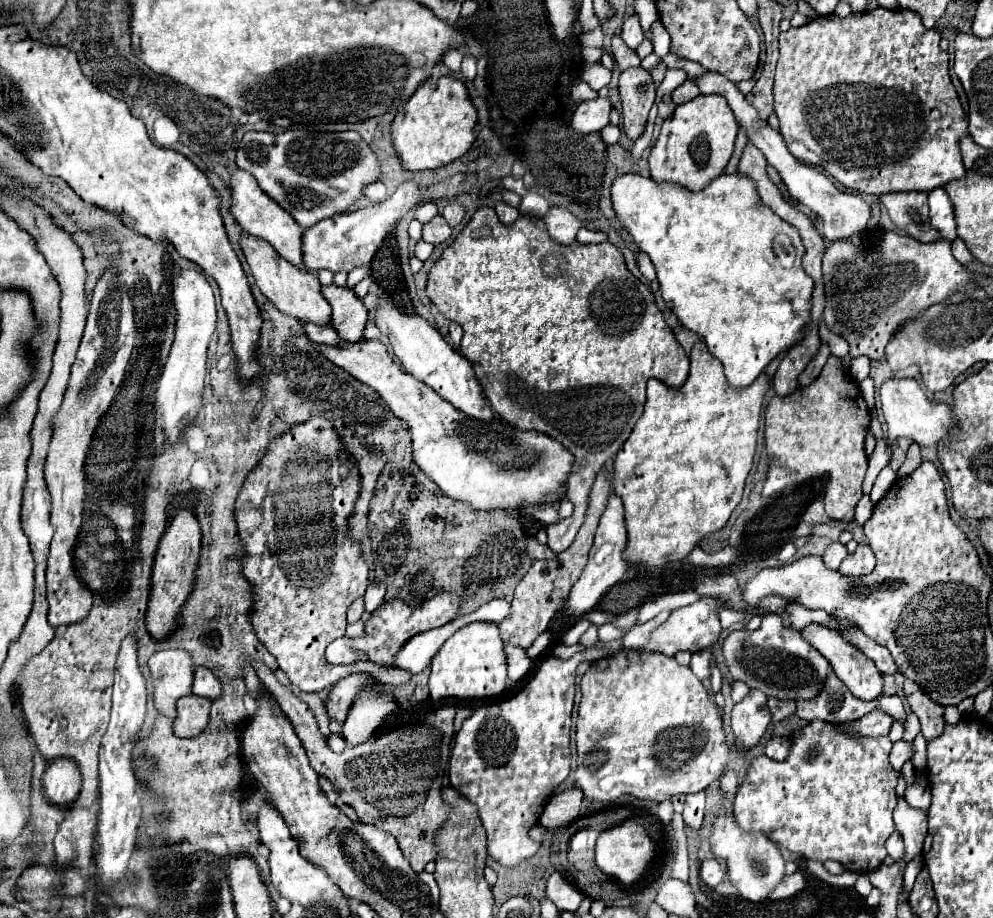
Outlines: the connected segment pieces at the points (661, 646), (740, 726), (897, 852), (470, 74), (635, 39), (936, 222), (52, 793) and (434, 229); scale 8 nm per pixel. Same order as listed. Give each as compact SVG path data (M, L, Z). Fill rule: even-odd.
M702 596L700 600L696 600L694 604L690 606L684 606L684 608L678 608L670 614L670 618L652 632L650 636L650 642L642 648L642 650L648 650L648 652L662 652L662 654L668 654L668 656L674 656L678 650L690 650L690 652L700 652L708 646L712 646L720 632L722 632L722 626L720 626L720 618L718 614L722 610L726 610L728 606L720 600L720 598L710 598L710 596Z
M750 690L750 694L732 708L732 730L738 750L746 752L756 746L770 722L772 714L766 706L766 696L760 690Z
M894 832L888 840L886 840L886 852L888 856L892 856L894 860L900 860L902 854L904 854L904 842L900 838L898 832Z
M466 56L462 60L462 78L472 82L476 78L476 58L474 56Z
M632 14L632 16L626 18L620 36L624 38L624 42L626 42L630 48L638 48L638 46L640 46L640 42L644 40L644 32L642 32L640 16L638 16L638 14Z
M936 188L928 192L930 202L930 222L936 230L942 232L942 238L952 242L956 238L956 220L952 200L948 198L944 188Z
M56 758L48 764L42 784L48 800L56 806L70 808L80 792L80 770L70 758Z
M436 216L434 220L430 220L430 222L424 224L422 240L436 246L446 242L450 238L450 234L452 234L452 228L448 226L444 217Z

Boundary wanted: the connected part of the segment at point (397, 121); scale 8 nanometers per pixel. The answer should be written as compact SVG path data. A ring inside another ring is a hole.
M458 78L426 80L418 86L414 96L396 114L390 132L394 150L404 170L430 170L440 168L460 158L474 142L476 108L468 98L468 90Z

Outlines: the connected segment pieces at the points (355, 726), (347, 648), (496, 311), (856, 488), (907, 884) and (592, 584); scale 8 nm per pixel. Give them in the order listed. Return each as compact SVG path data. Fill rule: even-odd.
M364 692L352 704L350 714L344 722L342 736L350 746L362 744L374 736L374 732L382 726L382 720L394 710L396 710L396 702L392 700L392 694L376 696L376 694Z
M438 594L436 598L424 602L420 608L412 608L400 600L392 600L382 604L380 608L376 608L372 612L372 618L366 622L366 636L364 638L346 638L342 636L340 640L332 642L326 648L326 660L332 664L352 664L356 660L372 660L376 664L388 666L394 658L394 654L398 652L398 648L412 636L444 626L446 622L450 622L454 618L458 610L458 596L456 594Z
M480 208L474 212L474 216L468 220L468 224L464 226L464 230L452 240L452 244L444 250L444 254L436 260L436 264L430 268L428 272L428 284L426 284L426 294L432 300L432 304L448 318L458 322L464 328L464 338L462 338L462 346L460 346L460 354L464 358L468 358L476 370L478 370L478 380L488 396L488 400L492 402L494 412L514 424L520 430L538 430L544 432L548 436L552 436L554 440L558 440L564 448L568 448L574 456L576 456L576 466L570 474L570 486L572 486L572 496L568 496L568 500L576 506L574 514L570 518L564 518L558 524L552 524L546 528L548 532L548 546L554 552L562 552L564 548L568 548L580 528L580 524L584 522L584 512L586 512L586 500L588 500L588 492L592 488L594 476L596 472L610 460L616 456L616 452L622 448L622 444L626 442L626 438L630 436L636 420L642 414L644 408L644 400L646 400L646 380L648 378L660 378L662 382L666 382L668 386L680 386L684 384L686 376L689 373L689 356L686 356L684 348L678 344L676 336L672 334L670 326L664 322L662 312L658 310L654 296L650 292L650 288L646 284L642 284L638 278L634 278L626 264L622 254L618 252L616 246L612 246L610 242L602 242L602 244L586 244L580 246L578 242L572 242L570 246L558 246L552 244L552 240L548 238L548 234L544 232L544 224L540 220L528 218L528 216L520 216L510 228L500 224L496 212L492 212L492 208Z
M828 356L816 380L788 396L776 396L768 402L764 430L768 478L762 488L762 498L770 498L788 486L828 472L830 484L824 492L826 514L836 520L854 518L854 504L862 496L862 480L868 468L864 440L870 426L870 410L862 392L854 392L852 388L858 388L858 384L844 370L842 360Z
M916 856L914 860L911 860L906 867L904 873L904 889L907 893L909 893L914 885L916 877L920 872L920 868L918 868L918 864L922 864L922 856Z
M610 494L608 506L600 518L600 524L598 524L598 530L594 536L594 544L592 544L590 554L588 554L588 564L586 564L580 580L570 590L570 596L566 598L566 602L562 606L564 610L568 610L568 614L582 616L588 610L592 610L592 606L604 596L604 592L624 576L624 572L628 568L626 558L624 558L626 544L628 544L628 538L626 538L626 524L624 524L624 504L622 504L620 496Z

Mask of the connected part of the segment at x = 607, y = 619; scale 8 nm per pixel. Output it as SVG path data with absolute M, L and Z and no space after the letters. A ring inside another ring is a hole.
M591 611L588 615L588 620L591 624L594 624L595 626L599 627L603 624L611 623L614 615L606 612L601 611Z

